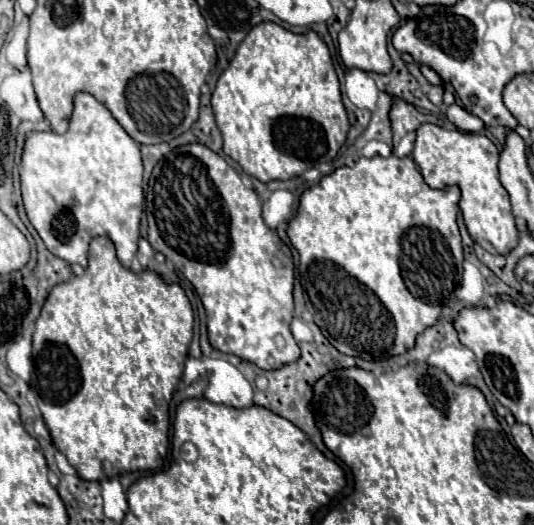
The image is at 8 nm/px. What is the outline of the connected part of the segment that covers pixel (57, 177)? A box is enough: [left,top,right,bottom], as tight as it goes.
[19,92,143,268]

